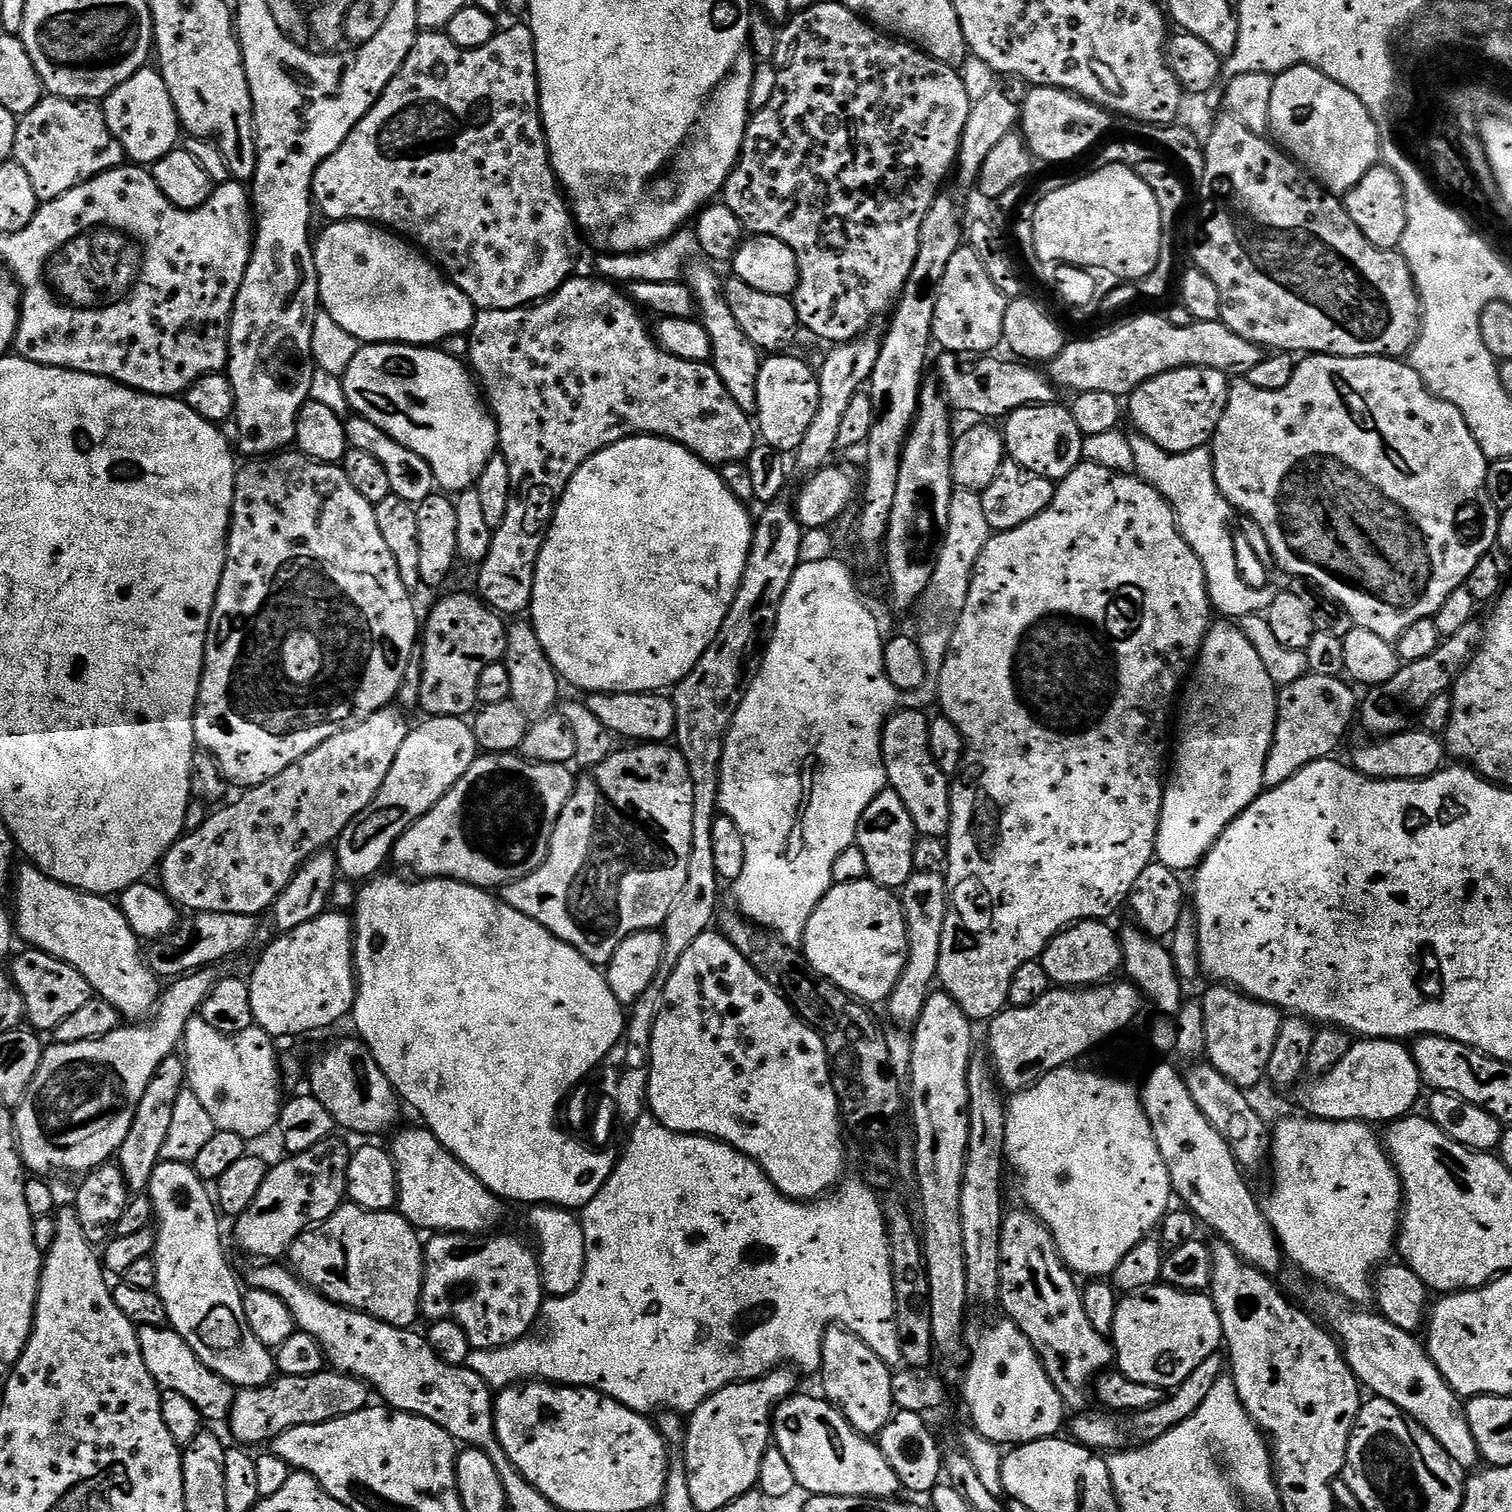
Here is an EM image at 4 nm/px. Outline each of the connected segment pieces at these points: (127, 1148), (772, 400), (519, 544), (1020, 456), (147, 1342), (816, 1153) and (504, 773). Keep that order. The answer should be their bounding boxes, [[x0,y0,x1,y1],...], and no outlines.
[[118,1055,186,1194],[756,354,818,454],[467,274,758,618],[1002,403,1084,482],[138,1326,237,1421],[647,931,845,1200],[391,754,574,890]]

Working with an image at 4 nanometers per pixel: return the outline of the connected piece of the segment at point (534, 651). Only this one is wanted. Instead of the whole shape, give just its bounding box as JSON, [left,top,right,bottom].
[502,619,562,722]

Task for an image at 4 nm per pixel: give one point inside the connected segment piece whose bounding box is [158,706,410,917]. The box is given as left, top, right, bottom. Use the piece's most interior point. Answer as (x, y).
(238, 861)

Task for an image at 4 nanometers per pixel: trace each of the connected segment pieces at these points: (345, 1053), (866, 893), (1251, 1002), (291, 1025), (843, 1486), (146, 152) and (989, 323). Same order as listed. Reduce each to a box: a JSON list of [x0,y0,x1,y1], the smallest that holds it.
[[306,1039,402,1138],[802,878,908,1006],[1202,982,1282,1090],[248,910,356,1038],[772,1395,902,1500],[102,67,182,166],[933,246,1009,353]]

